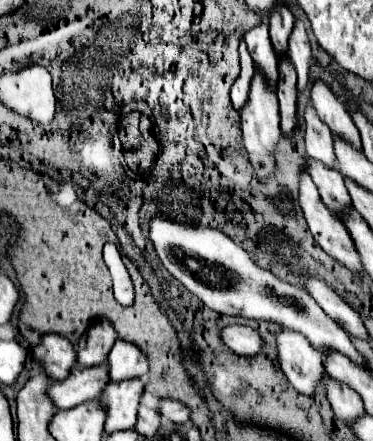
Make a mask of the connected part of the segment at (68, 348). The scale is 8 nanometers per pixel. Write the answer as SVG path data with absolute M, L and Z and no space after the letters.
M58 334L42 336L42 344L48 350L48 354L42 362L48 376L52 376L54 380L64 380L66 376L70 376L72 368L78 362L74 344L70 340L66 340L64 336L58 336Z

